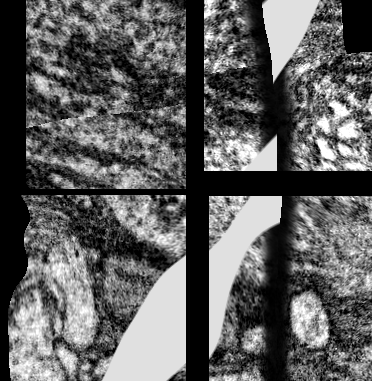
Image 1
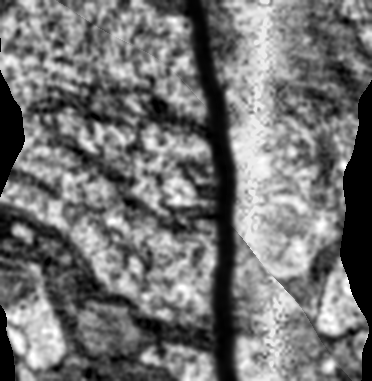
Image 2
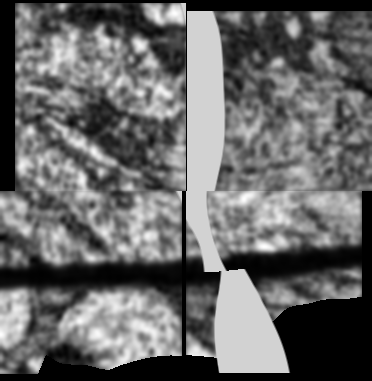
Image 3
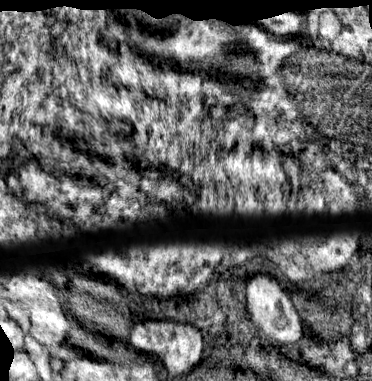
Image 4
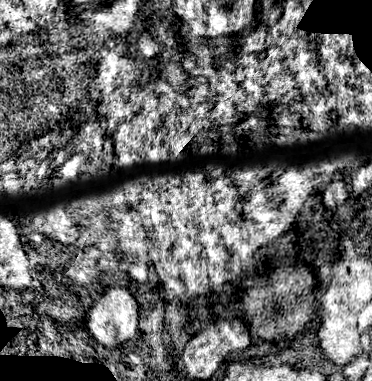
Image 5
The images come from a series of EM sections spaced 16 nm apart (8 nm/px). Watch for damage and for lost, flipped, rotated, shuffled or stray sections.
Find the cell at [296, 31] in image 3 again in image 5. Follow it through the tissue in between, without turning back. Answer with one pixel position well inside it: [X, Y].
[148, 48]

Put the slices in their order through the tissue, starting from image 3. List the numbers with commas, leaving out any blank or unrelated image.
3, 5, 1, 4, 2

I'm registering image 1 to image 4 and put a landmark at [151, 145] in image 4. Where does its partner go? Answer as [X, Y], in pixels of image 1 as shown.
[149, 57]

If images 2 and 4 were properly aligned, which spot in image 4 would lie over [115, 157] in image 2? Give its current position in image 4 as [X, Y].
[88, 212]

